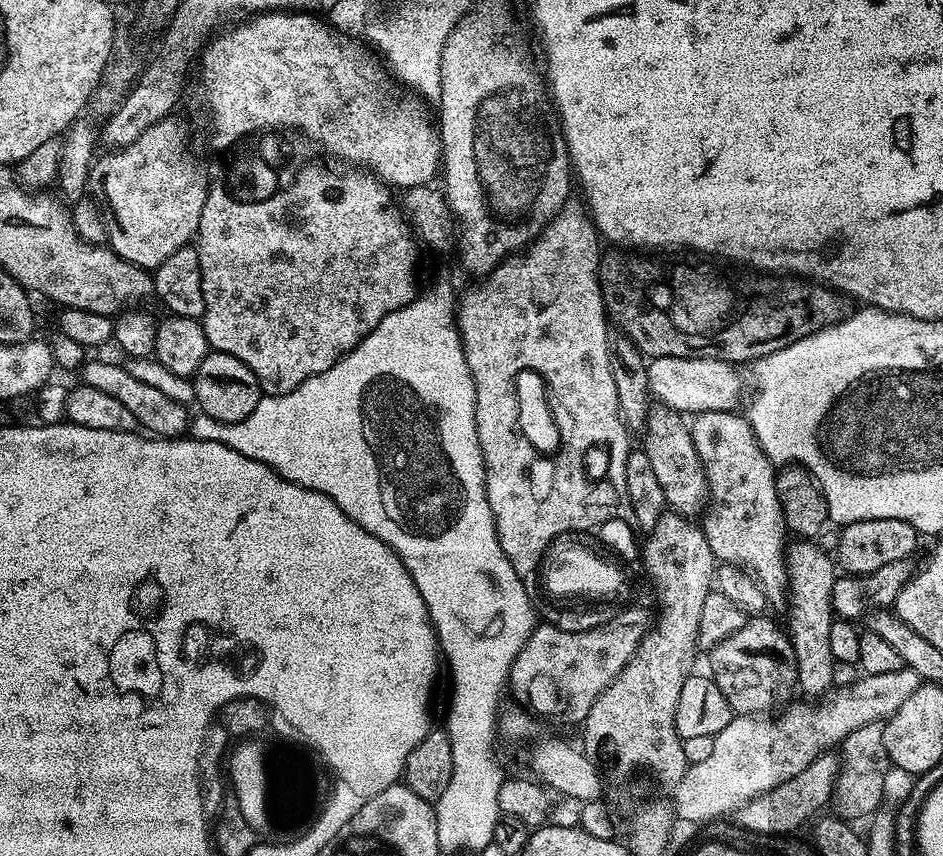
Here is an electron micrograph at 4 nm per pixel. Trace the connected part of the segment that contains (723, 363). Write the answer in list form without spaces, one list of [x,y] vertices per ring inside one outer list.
[[[702,355],[658,356],[647,361],[647,369],[649,393],[675,412],[695,414],[739,409],[741,369],[726,360]]]

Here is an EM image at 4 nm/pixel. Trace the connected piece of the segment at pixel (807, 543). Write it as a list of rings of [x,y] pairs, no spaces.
[[[796,538],[787,545],[784,566],[788,573],[786,605],[788,604],[788,624],[786,631],[792,642],[796,659],[796,679],[799,691],[825,693],[832,685],[832,665],[830,654],[830,626],[834,619],[832,611],[832,591],[838,575],[833,557],[808,538]]]

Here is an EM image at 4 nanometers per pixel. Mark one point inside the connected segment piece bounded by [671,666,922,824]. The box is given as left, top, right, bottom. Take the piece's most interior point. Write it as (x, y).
(751, 755)

